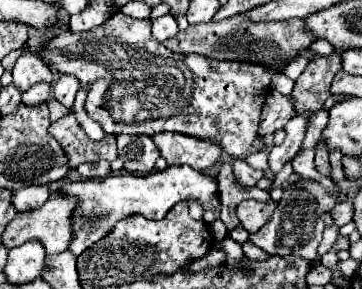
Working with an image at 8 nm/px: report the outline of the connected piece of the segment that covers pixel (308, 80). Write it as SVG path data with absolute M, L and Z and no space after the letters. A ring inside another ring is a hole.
M336 48L330 56L310 60L310 64L296 80L296 86L292 90L296 112L316 112L322 108L322 104L330 96L330 82L334 74L342 68L342 52L344 50Z

